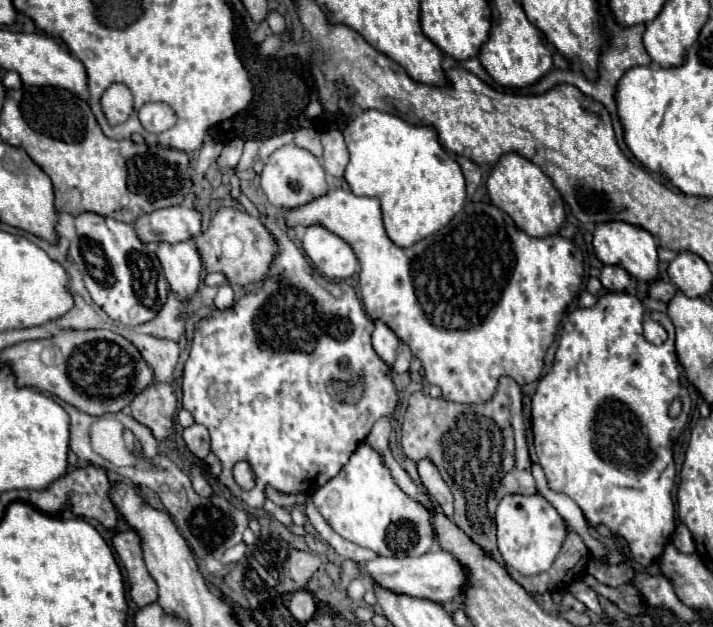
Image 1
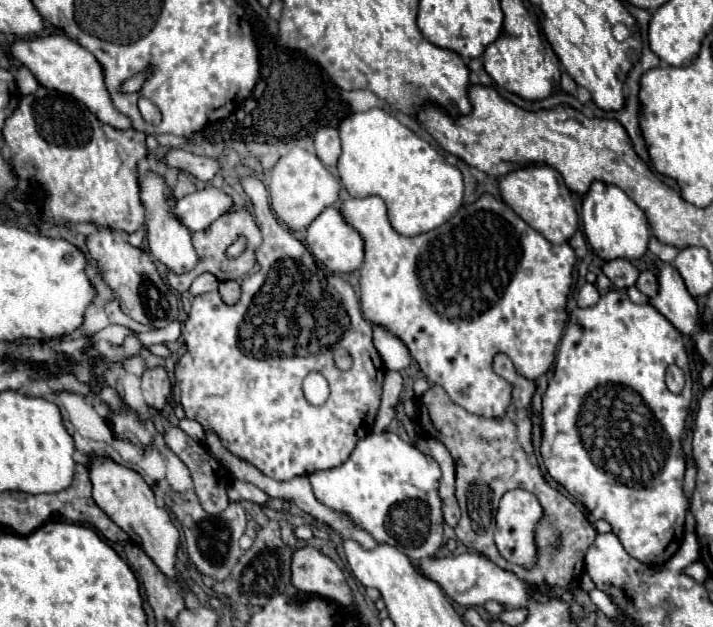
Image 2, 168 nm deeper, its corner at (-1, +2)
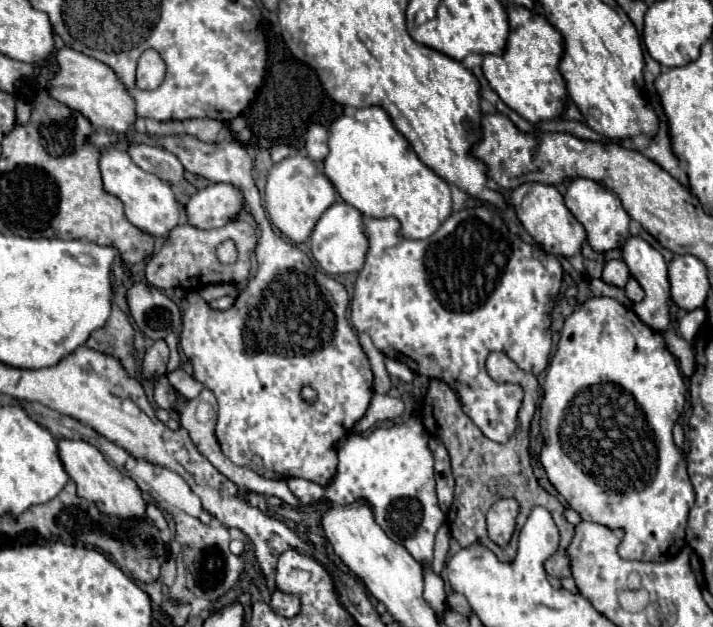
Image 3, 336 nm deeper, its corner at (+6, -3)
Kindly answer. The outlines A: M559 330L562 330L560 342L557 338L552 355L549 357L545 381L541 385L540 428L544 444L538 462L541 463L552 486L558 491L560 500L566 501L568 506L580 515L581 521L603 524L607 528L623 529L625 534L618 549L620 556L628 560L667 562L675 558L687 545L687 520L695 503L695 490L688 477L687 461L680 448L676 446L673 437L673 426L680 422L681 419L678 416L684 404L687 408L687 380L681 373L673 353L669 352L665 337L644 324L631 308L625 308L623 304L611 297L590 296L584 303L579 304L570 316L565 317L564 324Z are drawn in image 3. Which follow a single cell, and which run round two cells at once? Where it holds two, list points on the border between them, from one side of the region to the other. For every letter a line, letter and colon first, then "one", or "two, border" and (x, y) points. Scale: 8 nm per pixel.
A: one

